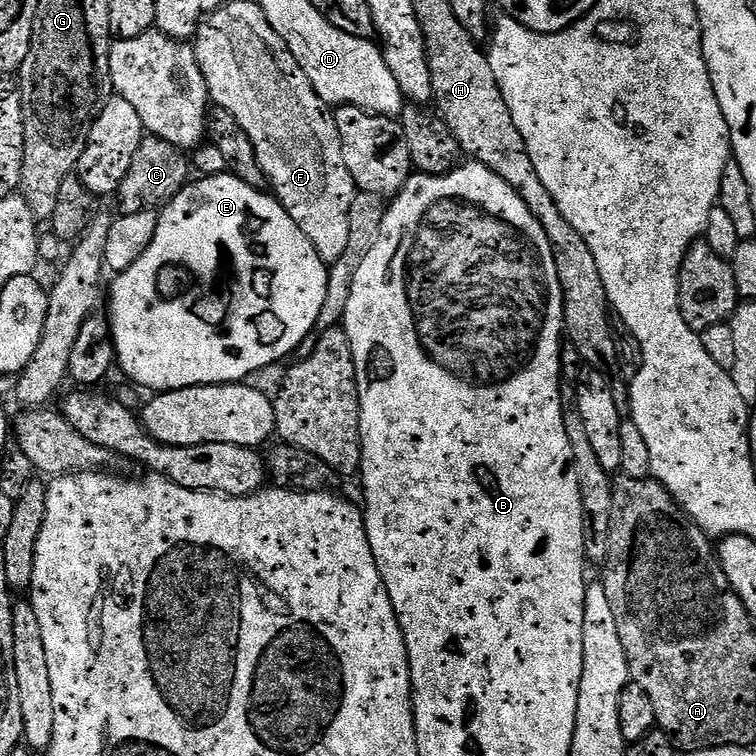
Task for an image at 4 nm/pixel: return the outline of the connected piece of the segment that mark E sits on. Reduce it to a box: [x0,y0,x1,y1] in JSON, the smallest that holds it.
[110,171,329,394]

